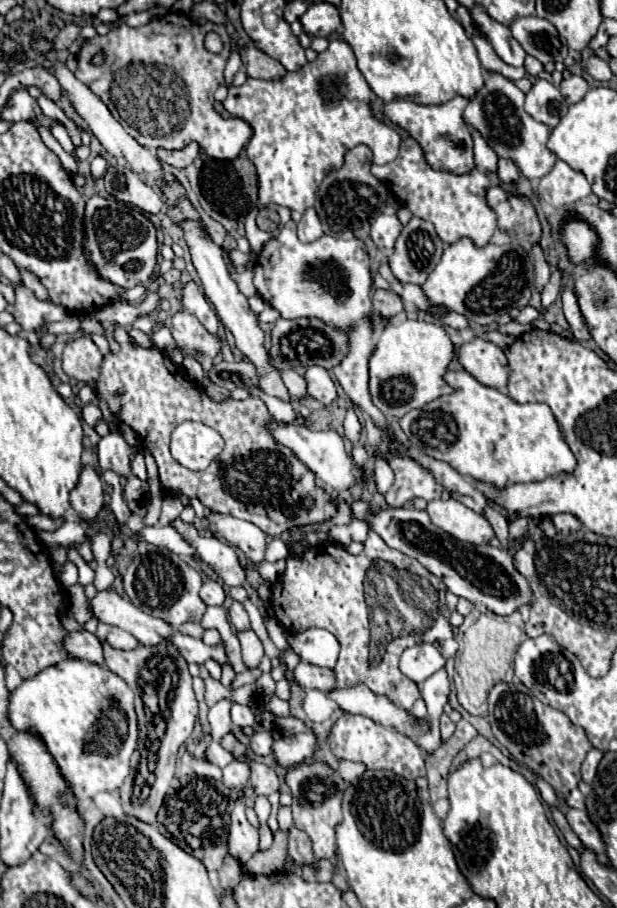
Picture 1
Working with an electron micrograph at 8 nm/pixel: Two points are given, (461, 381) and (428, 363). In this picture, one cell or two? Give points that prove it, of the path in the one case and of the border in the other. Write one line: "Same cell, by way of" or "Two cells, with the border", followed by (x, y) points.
Two cells, with the border (423, 406), (441, 396), (454, 392), (453, 387), (449, 386), (444, 379), (444, 375), (448, 370)

